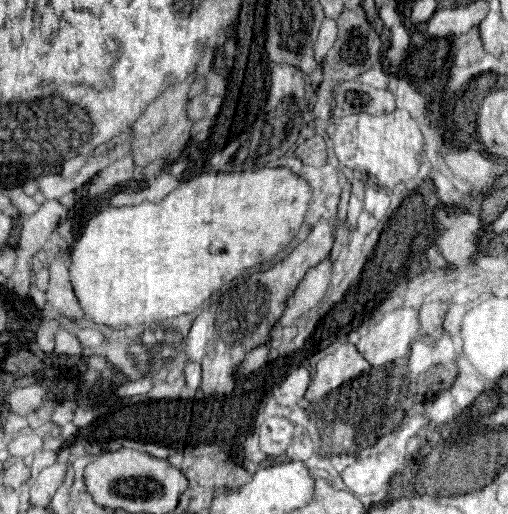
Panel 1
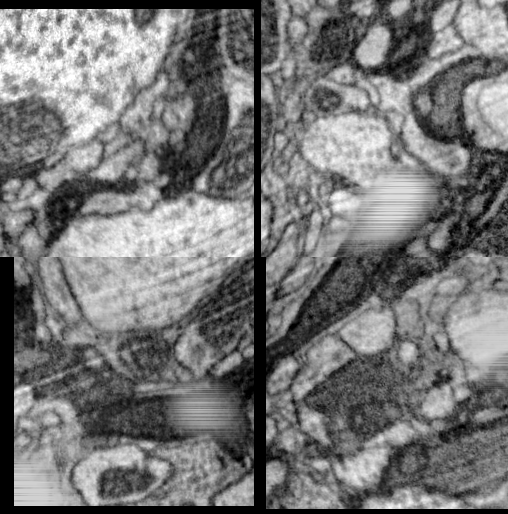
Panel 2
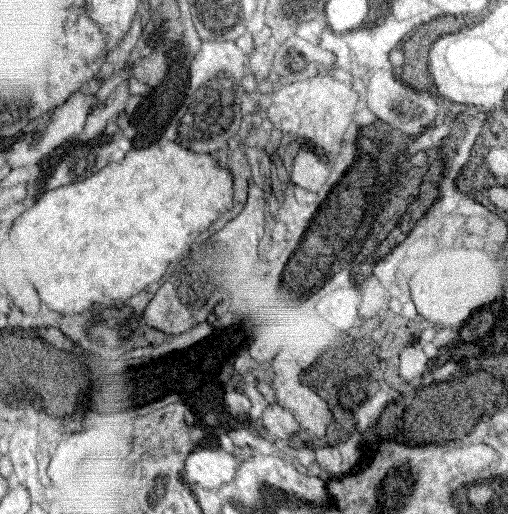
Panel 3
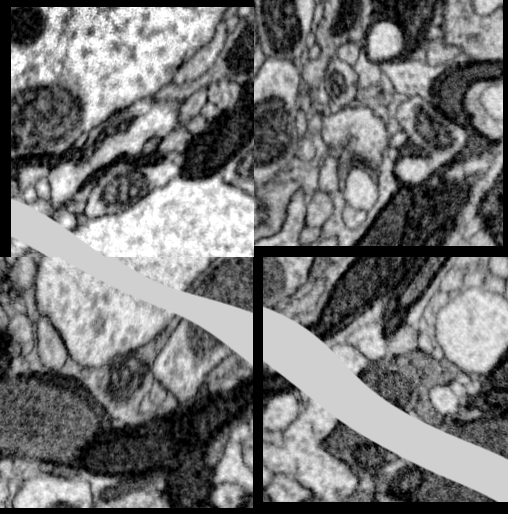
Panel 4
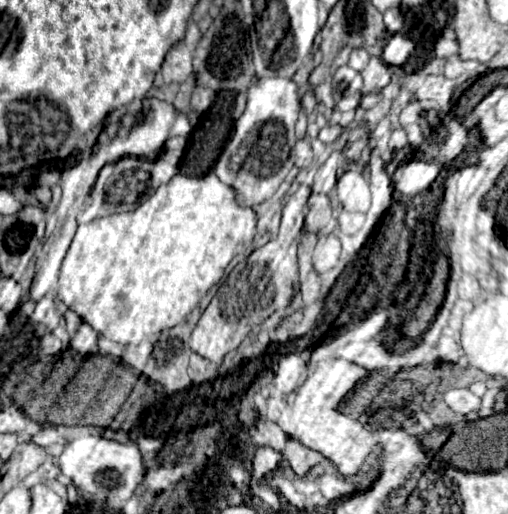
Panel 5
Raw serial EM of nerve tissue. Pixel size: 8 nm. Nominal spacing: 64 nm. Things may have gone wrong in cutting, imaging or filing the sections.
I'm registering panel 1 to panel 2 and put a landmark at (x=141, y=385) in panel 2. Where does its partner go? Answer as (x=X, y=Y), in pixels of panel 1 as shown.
(x=150, y=384)

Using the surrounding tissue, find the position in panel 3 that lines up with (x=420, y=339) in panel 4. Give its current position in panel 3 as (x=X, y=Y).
(x=388, y=299)

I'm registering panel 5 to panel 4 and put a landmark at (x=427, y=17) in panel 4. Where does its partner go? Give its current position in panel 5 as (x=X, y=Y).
(x=448, y=28)

